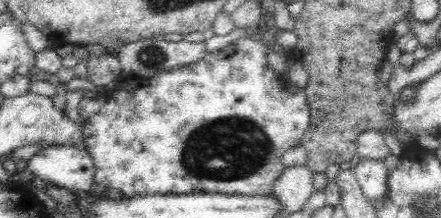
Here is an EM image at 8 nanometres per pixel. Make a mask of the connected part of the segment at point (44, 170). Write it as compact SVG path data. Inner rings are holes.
M44 146L26 162L27 170L43 183L55 183L59 188L85 190L93 188L92 156L85 148L75 146Z

